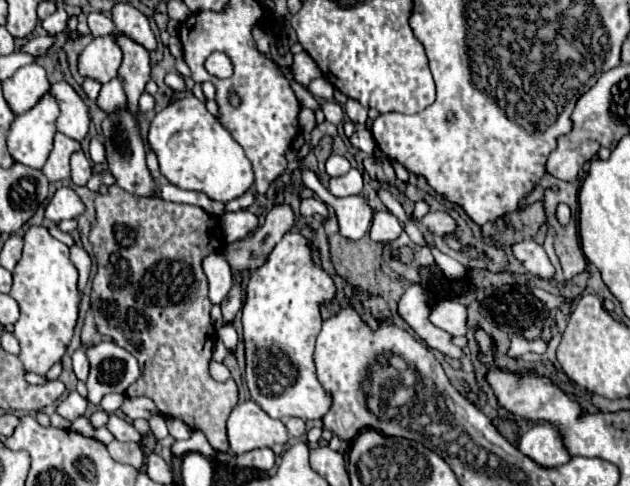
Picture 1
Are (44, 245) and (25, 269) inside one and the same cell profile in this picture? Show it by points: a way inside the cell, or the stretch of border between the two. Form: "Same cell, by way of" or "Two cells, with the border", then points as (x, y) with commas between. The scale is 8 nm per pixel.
Same cell, by way of (40, 262)

